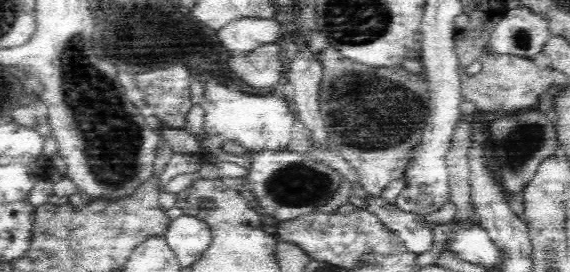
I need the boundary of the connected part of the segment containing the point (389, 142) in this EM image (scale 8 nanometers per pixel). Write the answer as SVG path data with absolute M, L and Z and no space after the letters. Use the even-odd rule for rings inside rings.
M335 46L321 50L321 66L325 68L319 86L319 110L329 132L327 144L359 174L361 188L365 188L371 198L379 198L389 182L403 178L411 152L417 148L417 144L421 144L429 118L429 82L423 72L411 74L401 64L395 64L391 68L371 68L351 62L343 58Z

